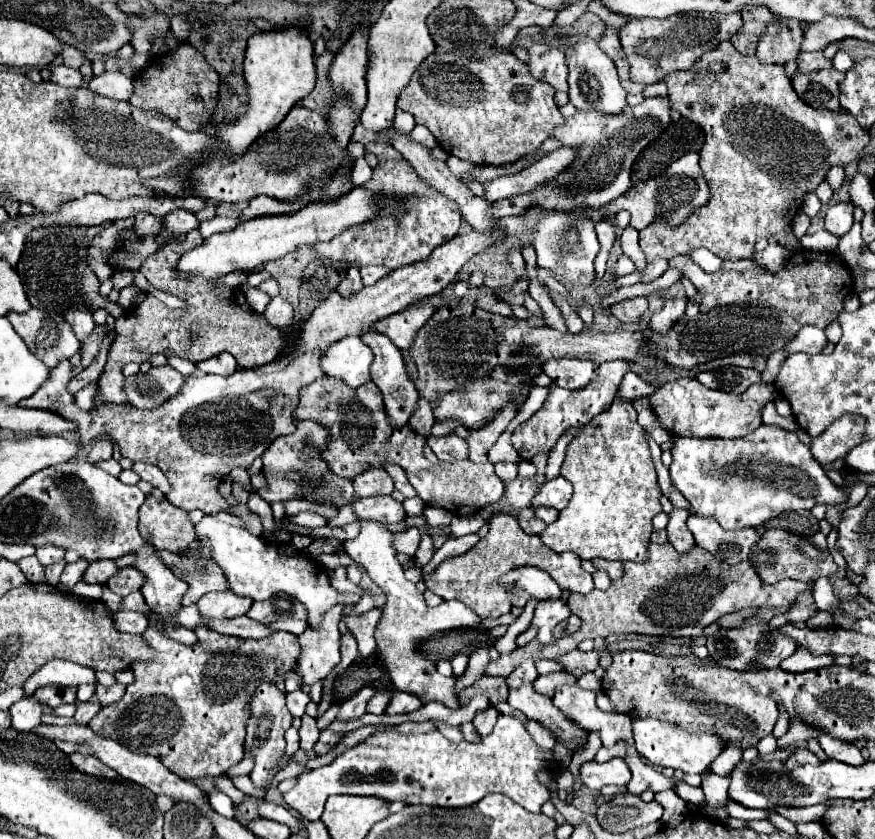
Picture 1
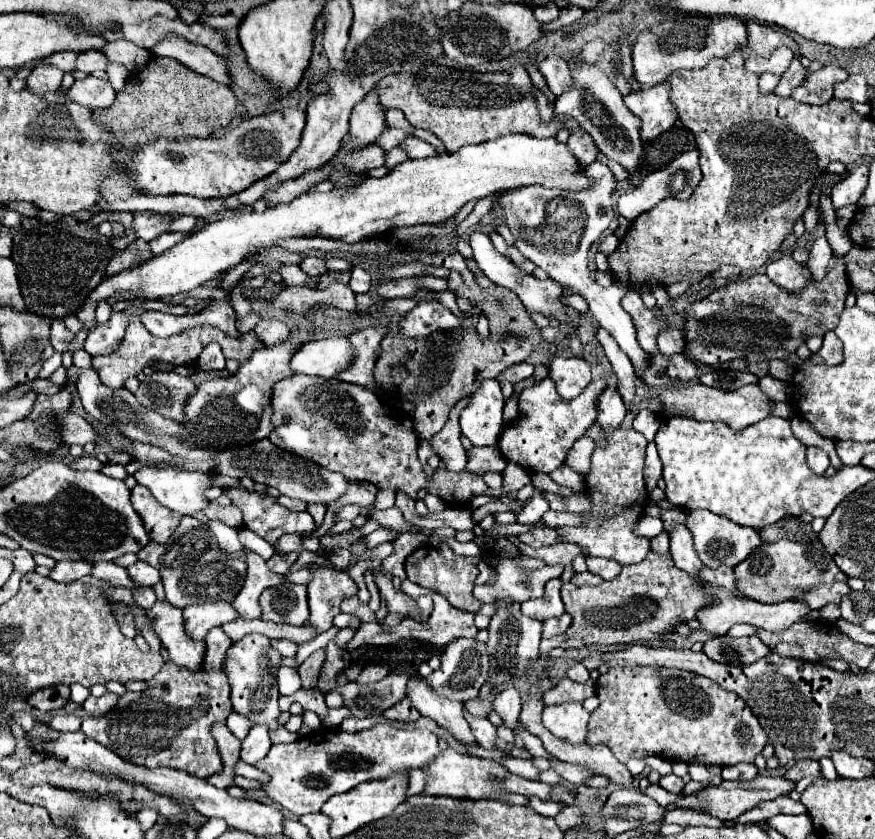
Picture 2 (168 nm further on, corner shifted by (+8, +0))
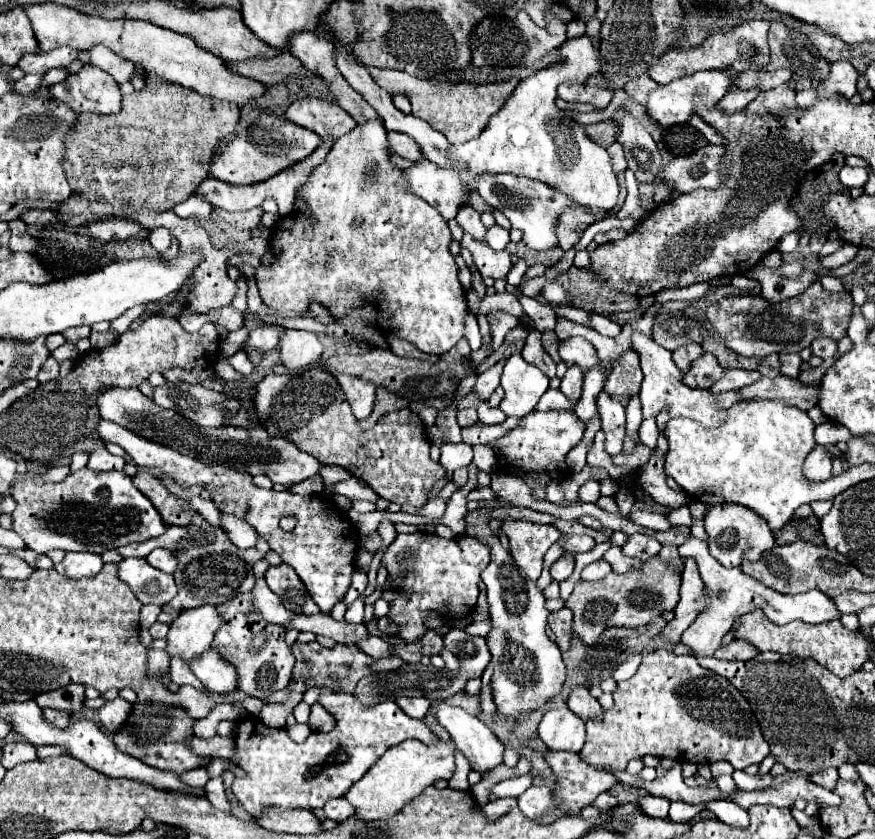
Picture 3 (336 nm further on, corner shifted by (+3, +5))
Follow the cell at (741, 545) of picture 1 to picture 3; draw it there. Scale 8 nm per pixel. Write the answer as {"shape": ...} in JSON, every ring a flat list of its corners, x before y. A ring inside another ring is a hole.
{"shape":[[737,503,715,505,705,515,705,531,709,535,711,555,717,557,719,563,725,565,725,567,739,567,745,559,757,561,767,549,771,549,775,545,773,531,765,523,765,519,759,517,759,515,753,515,753,511,749,507,743,507,743,505,737,505]]}

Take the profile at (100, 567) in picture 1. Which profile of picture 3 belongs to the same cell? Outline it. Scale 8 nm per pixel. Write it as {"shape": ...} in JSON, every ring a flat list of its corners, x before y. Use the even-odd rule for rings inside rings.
{"shape":[[123,559,119,563,119,577,143,605,165,605,177,595,173,575,151,567,145,559]]}

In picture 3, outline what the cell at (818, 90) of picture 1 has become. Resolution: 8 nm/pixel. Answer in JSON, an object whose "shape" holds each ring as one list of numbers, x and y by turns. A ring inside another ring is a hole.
{"shape":[[845,61,831,63,831,75,825,79,825,83,819,83,819,87,813,91,801,91,797,93,799,107,807,107,815,103,821,97,845,97,851,99,857,93,857,69]]}

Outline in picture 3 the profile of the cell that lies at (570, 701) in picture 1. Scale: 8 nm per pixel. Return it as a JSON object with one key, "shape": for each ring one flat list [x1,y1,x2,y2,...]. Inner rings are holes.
{"shape":[[567,707,547,711,539,723,539,739,549,751,579,753,585,743,585,721]]}

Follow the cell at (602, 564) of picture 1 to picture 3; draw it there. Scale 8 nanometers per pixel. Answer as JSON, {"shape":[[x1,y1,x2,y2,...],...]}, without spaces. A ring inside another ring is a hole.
{"shape":[[611,547,603,559,613,567,615,573,627,573,627,571,635,571,635,569,641,569,643,567,643,561,641,559,635,559,635,557,627,557,621,547]]}

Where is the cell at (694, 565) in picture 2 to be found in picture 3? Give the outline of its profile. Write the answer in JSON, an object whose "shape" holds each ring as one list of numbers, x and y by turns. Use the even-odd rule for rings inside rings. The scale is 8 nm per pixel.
{"shape":[[691,537,683,545,679,545,679,555,681,557,695,557,695,561,699,565,701,579,703,579,707,591,709,591,709,607,705,609,705,613,701,613,697,617,695,623,691,623,687,627,687,631,681,637,681,643,687,645,693,655,701,655,701,657,713,655,719,649,721,639,729,631,729,627,733,625,733,621,737,617,741,617,743,613,753,611,755,607,759,607,767,615,767,619,773,619,773,623,777,623,777,625,785,625,785,623,795,621,795,619,801,619,805,623,817,625,817,623,825,623,825,621,831,621,831,619,839,619,841,617,835,601,831,597,827,597,823,591,813,589,813,591,799,593,799,595,777,593,777,591,773,591,773,589,757,583,749,575,745,575,739,567,737,569,723,567,713,555,709,555,707,543,701,541,701,539]]}

